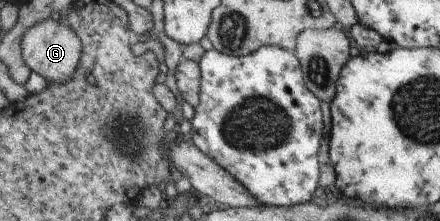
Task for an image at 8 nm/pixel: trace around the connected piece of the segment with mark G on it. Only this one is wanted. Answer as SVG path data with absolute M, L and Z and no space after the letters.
M48 17L25 32L22 48L30 70L45 76L51 85L67 81L77 71L81 63L83 42L81 36L70 25Z

